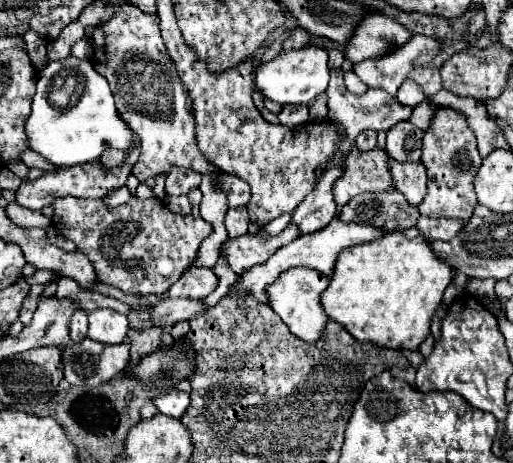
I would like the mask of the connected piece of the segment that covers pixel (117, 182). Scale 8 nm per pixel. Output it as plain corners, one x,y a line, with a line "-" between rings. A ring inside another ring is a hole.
134,134
130,148
126,150
128,156
120,166
114,168
106,168
100,162
86,162
86,164
78,164
78,166
70,166
70,168
60,168
56,172
44,172
38,180
32,182
24,182
18,192
16,192
16,202
24,208
30,210
42,210
44,206
50,206
54,202
54,198
64,198
64,196
78,196
78,198
104,198
110,192
126,186
128,176
132,174
132,166
136,164
138,156
140,156
140,146
138,146
138,136

